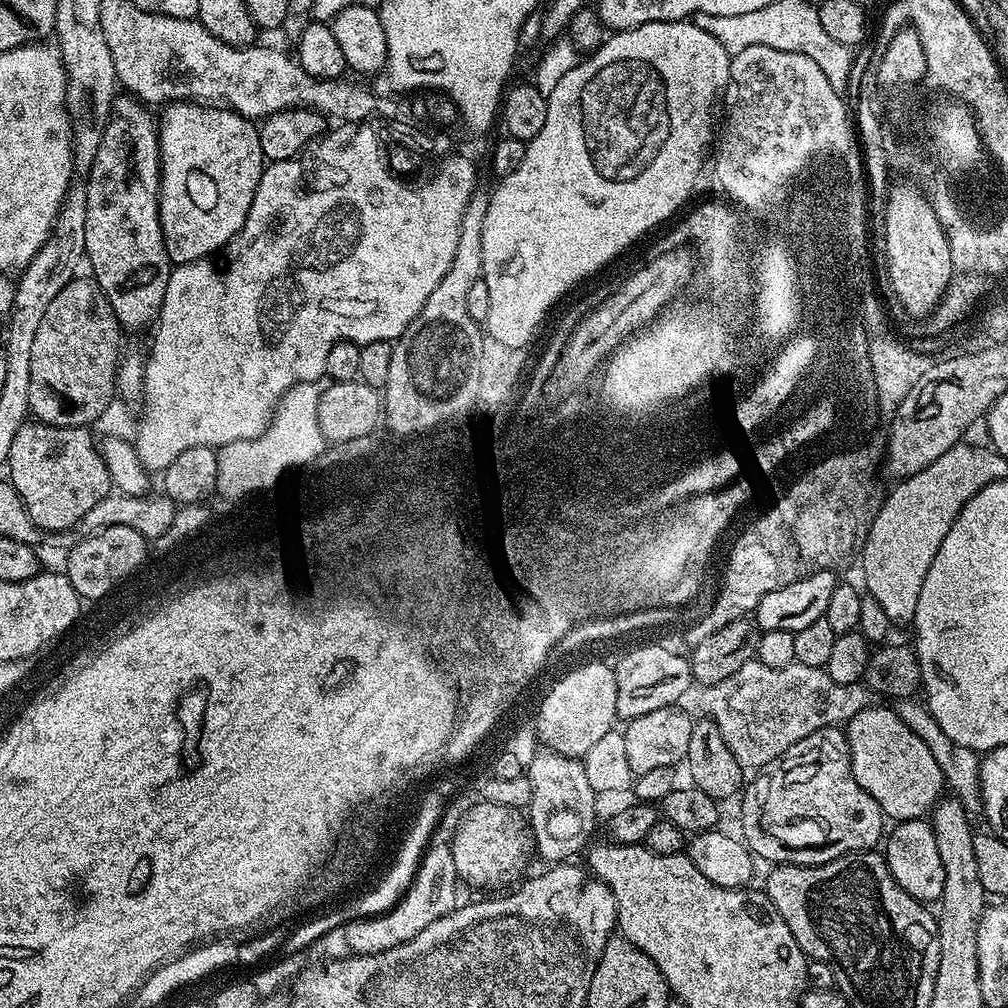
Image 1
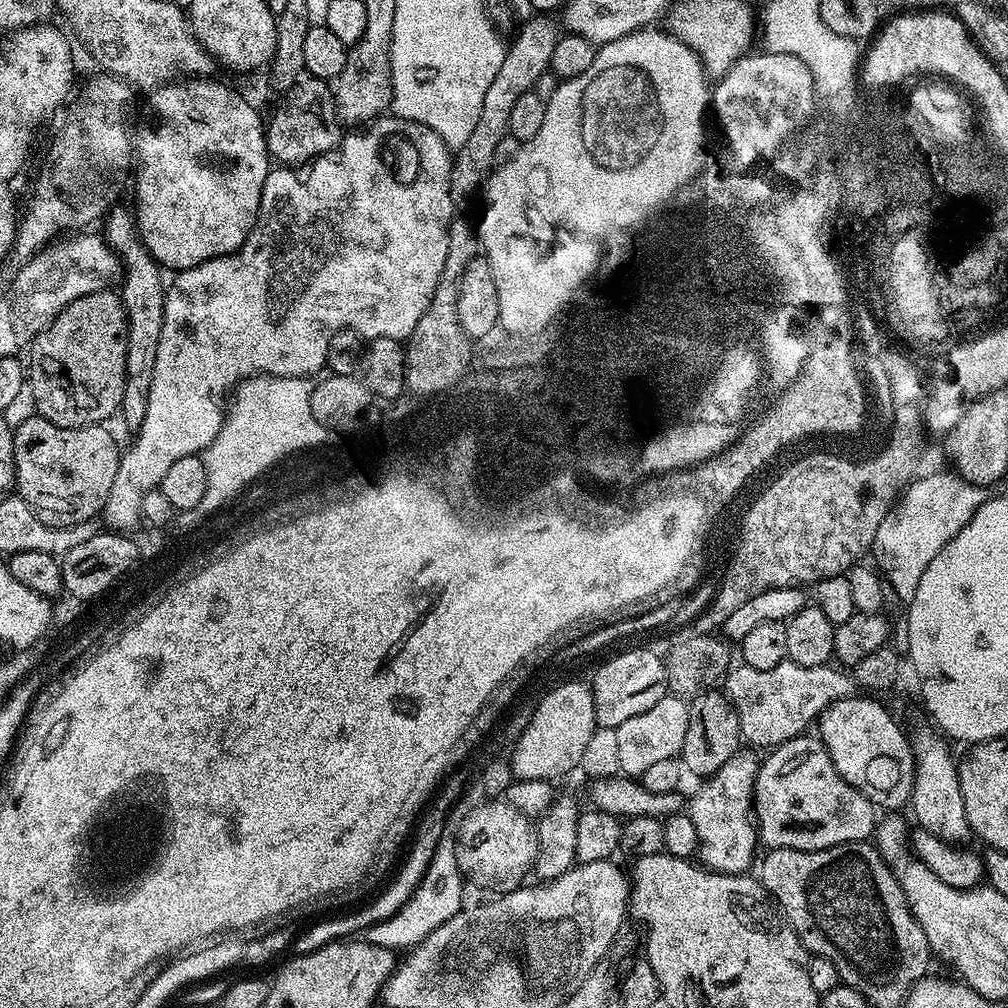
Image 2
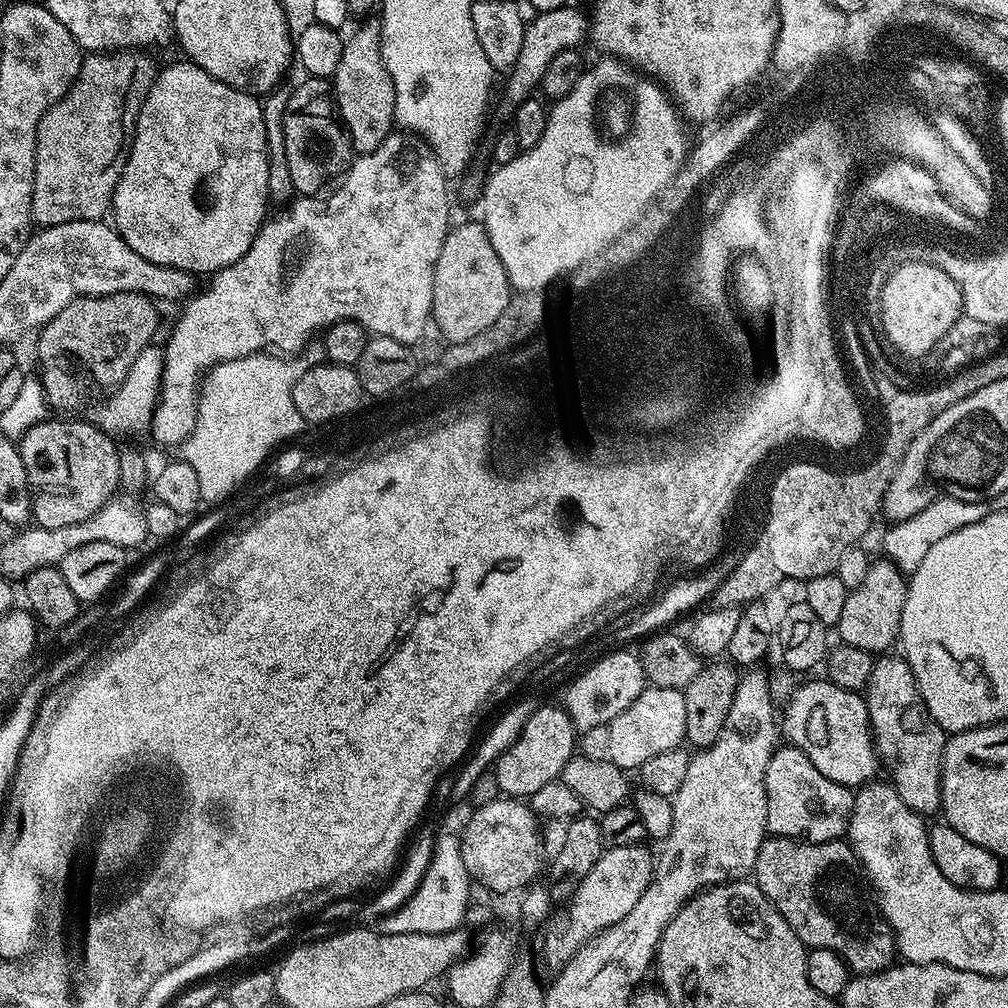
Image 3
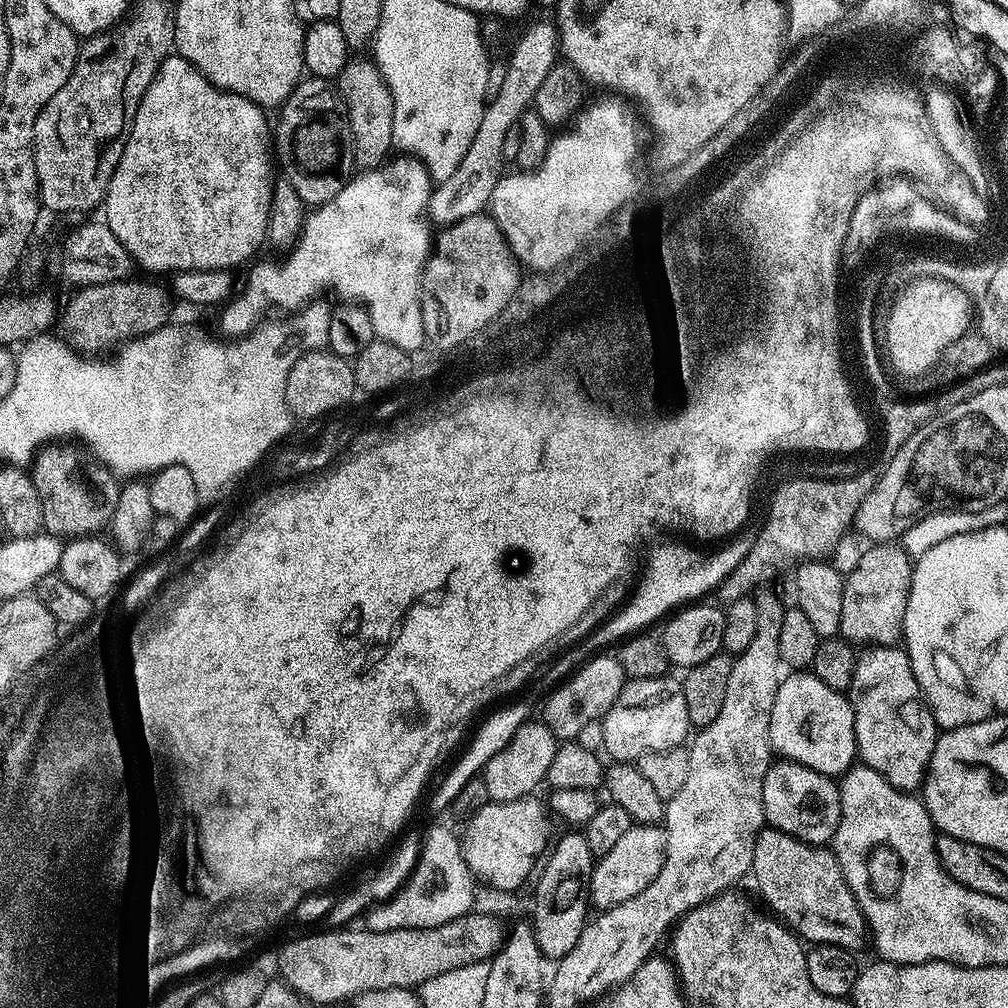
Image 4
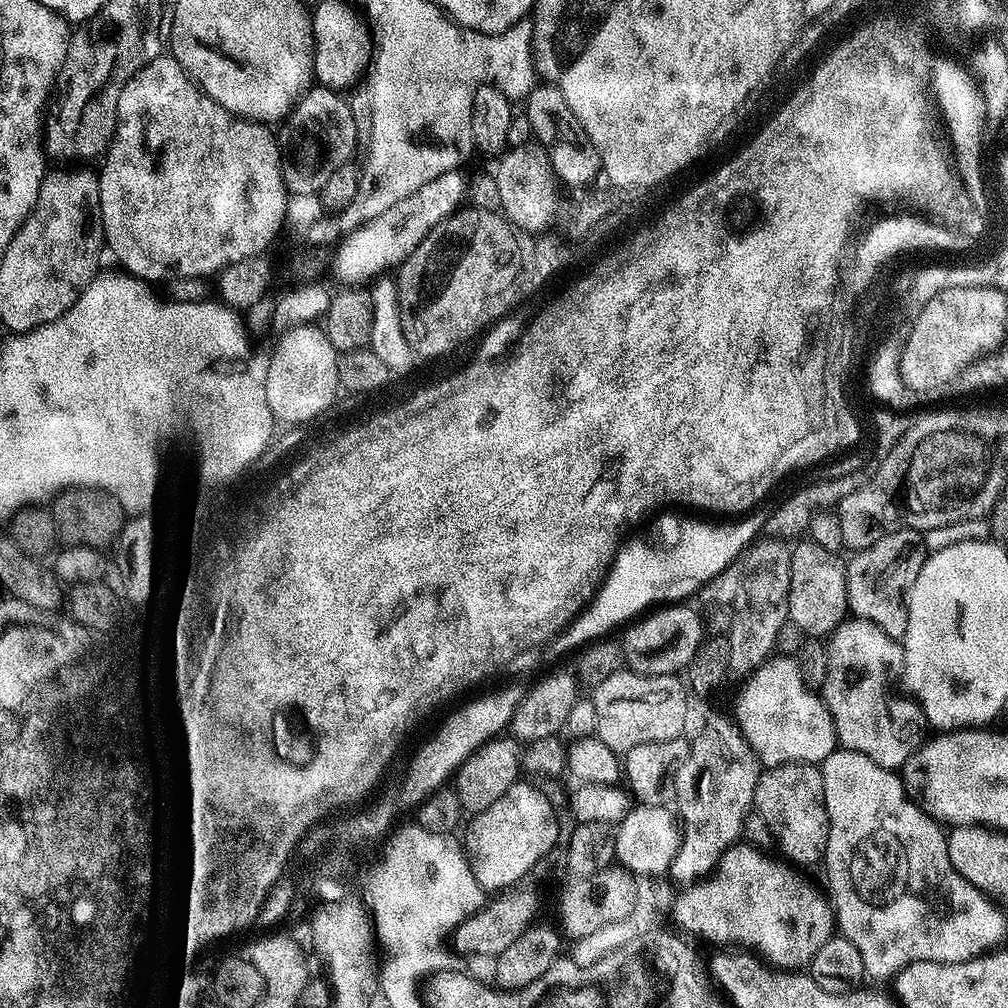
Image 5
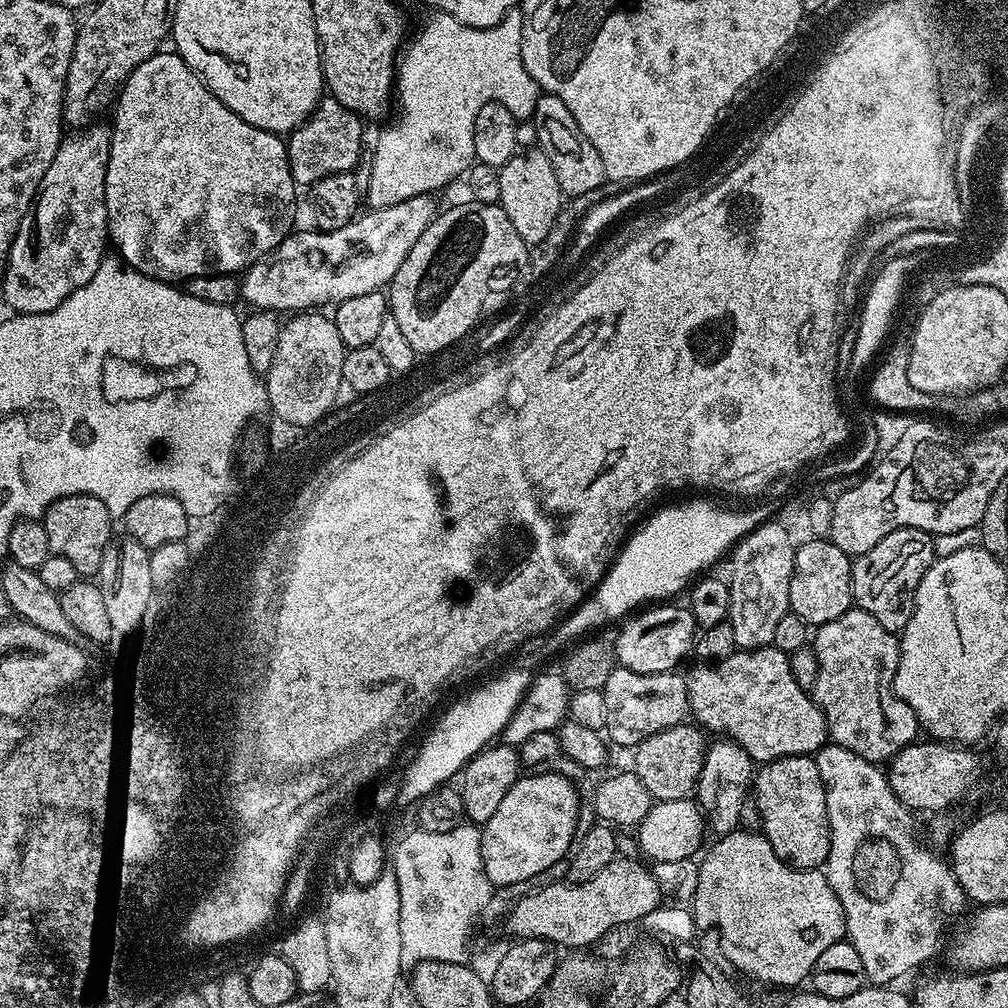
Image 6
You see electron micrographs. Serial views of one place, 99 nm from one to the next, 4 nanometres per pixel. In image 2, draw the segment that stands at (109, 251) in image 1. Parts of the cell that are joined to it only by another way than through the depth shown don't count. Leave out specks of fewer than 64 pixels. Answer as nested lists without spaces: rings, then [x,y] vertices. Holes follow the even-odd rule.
[[[113,207],[103,221],[102,235],[110,247],[120,257],[122,279],[119,281],[118,295],[124,304],[124,313],[128,319],[128,337],[126,338],[126,378],[124,393],[118,409],[119,415],[132,430],[140,427],[146,414],[146,402],[150,394],[150,382],[154,378],[154,358],[158,350],[158,338],[162,334],[164,317],[164,294],[166,280],[163,280],[162,269],[156,259],[146,250],[140,240],[140,231],[136,228],[136,218],[131,211]]]

